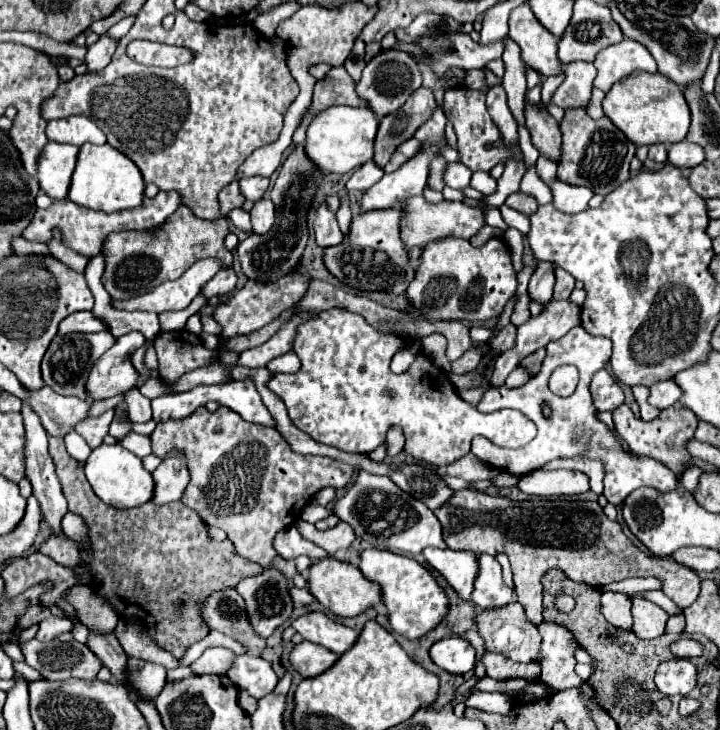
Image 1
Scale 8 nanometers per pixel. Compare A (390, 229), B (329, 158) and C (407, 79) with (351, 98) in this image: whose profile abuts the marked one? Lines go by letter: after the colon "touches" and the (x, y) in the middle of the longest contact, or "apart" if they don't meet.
A: apart
B: touches (329, 107)
C: touches (360, 96)

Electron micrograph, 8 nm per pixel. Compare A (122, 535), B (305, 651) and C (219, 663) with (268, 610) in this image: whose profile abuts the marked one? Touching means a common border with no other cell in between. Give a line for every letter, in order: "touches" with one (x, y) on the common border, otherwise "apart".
A: touches (249, 577)
B: apart
C: apart

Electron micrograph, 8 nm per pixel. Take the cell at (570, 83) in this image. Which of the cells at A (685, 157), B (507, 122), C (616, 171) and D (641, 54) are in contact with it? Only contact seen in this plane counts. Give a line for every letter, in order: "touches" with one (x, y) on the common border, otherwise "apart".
A: apart
B: apart
C: touches (575, 107)
D: touches (595, 75)

